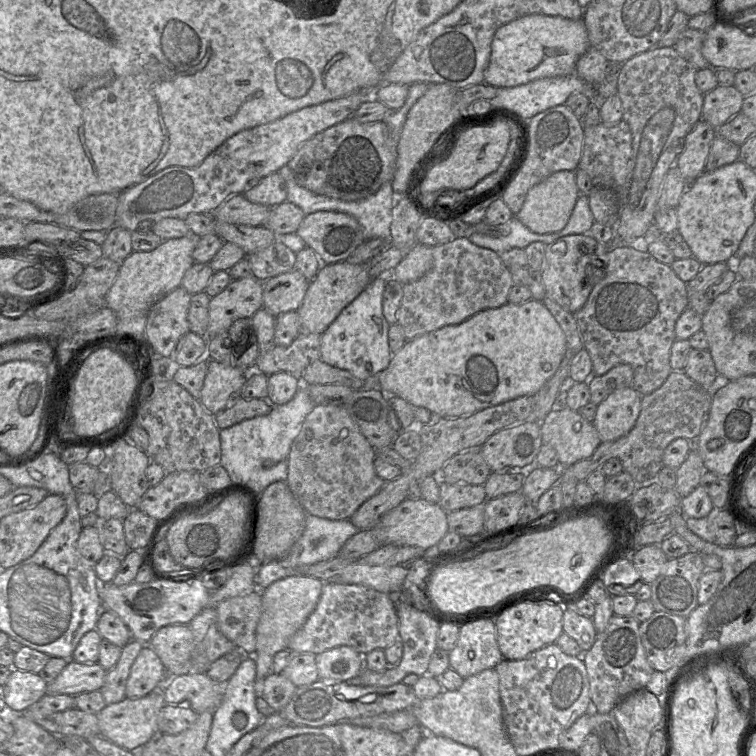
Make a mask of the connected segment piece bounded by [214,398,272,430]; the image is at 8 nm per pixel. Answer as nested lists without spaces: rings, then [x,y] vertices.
[[[237,398],[214,416],[219,430],[229,428],[244,420],[264,416],[271,412],[272,404],[267,399]]]

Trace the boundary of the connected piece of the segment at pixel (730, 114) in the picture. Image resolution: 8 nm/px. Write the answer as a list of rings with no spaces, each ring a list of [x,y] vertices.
[[[718,85],[716,88],[704,95],[702,119],[716,130],[717,136],[717,129],[741,112],[743,101],[744,96],[734,85]]]

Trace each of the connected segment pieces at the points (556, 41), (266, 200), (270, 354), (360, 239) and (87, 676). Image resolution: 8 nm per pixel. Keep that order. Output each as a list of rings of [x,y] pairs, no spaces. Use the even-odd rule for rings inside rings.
[[[530,14],[515,19],[498,28],[491,43],[489,64],[484,73],[484,83],[496,88],[509,88],[536,79],[567,76],[576,73],[576,63],[591,46],[583,18],[567,19],[561,16]]]
[[[274,172],[263,177],[242,194],[248,201],[273,208],[287,201],[287,184]]]
[[[316,333],[299,334],[297,338],[287,347],[274,346],[268,351],[262,351],[254,363],[254,370],[266,376],[278,372],[286,372],[294,377],[300,378],[305,369],[314,361],[320,360],[321,335]]]
[[[328,211],[306,215],[295,234],[318,255],[323,265],[344,262],[367,241],[354,217]]]
[[[68,660],[56,679],[48,683],[47,693],[77,696],[81,693],[100,691],[106,672],[98,663],[77,663]]]

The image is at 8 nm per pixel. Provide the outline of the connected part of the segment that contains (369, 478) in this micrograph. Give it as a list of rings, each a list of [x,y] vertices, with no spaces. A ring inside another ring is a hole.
[[[316,405],[293,441],[286,483],[306,513],[330,520],[349,519],[386,483],[374,469],[376,449],[341,405]]]

